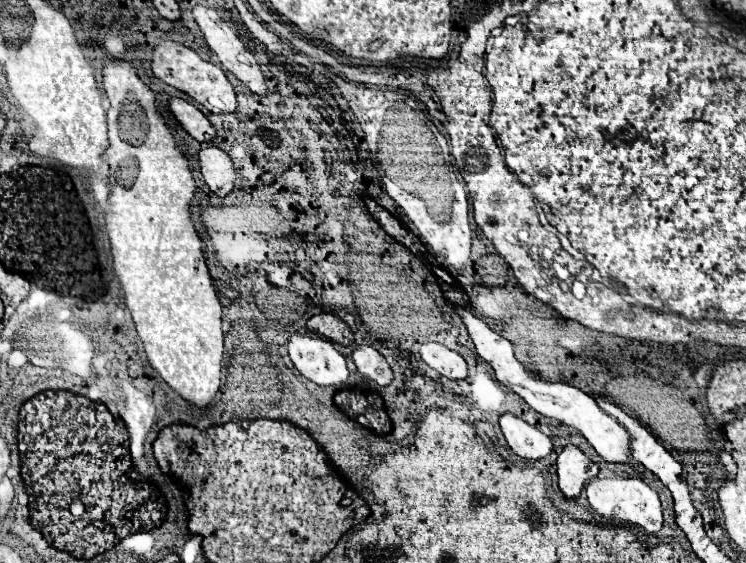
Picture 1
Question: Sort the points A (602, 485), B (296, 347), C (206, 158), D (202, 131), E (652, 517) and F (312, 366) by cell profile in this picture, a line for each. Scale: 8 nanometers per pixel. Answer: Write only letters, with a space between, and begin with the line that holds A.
A E
B F
C
D

